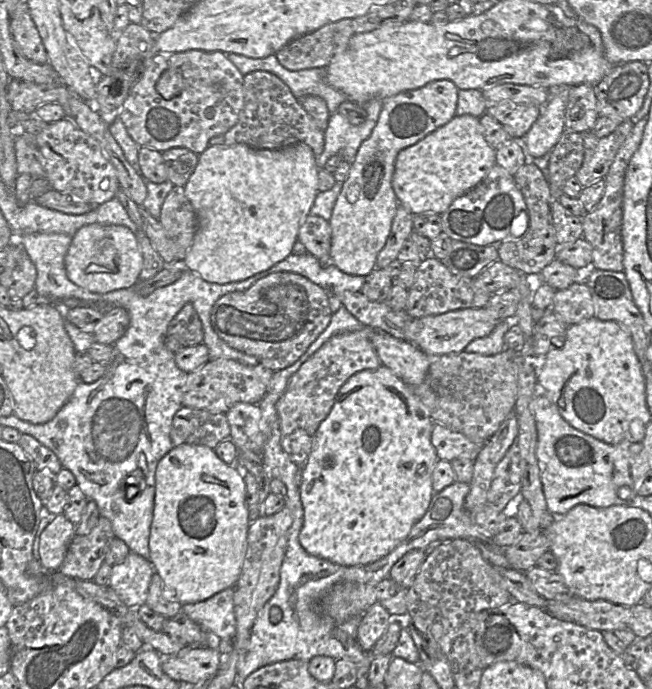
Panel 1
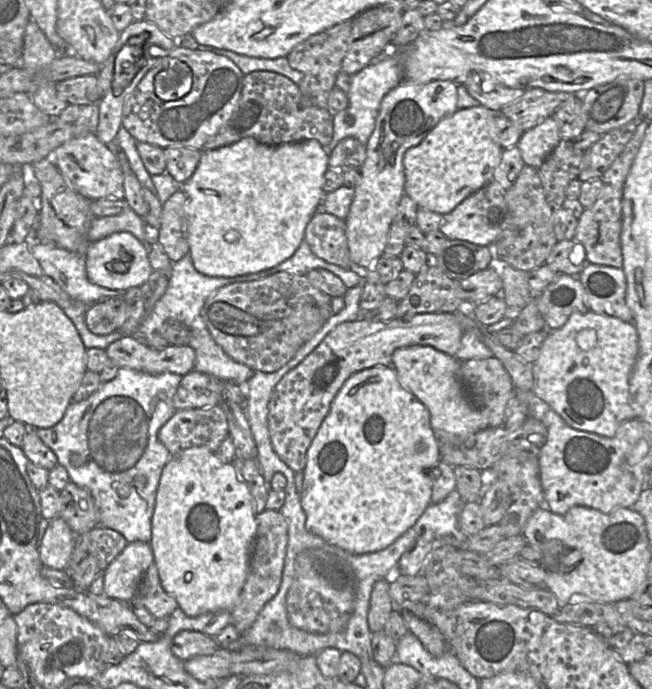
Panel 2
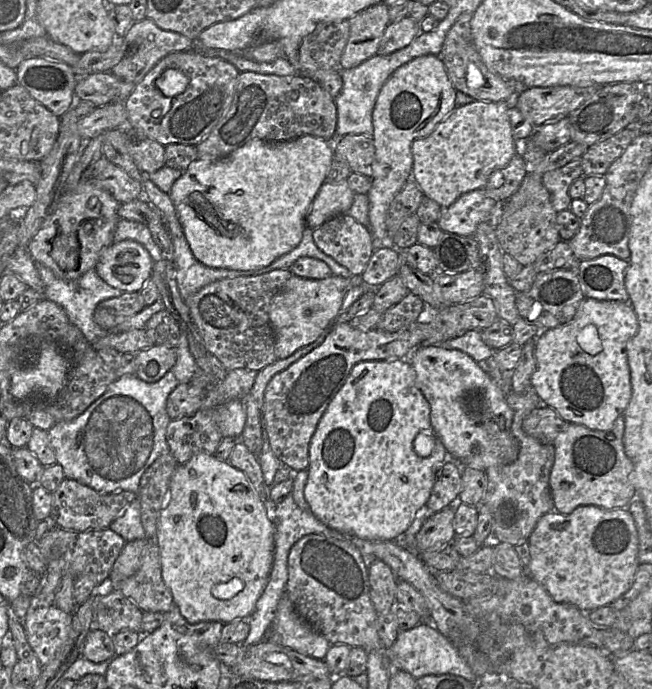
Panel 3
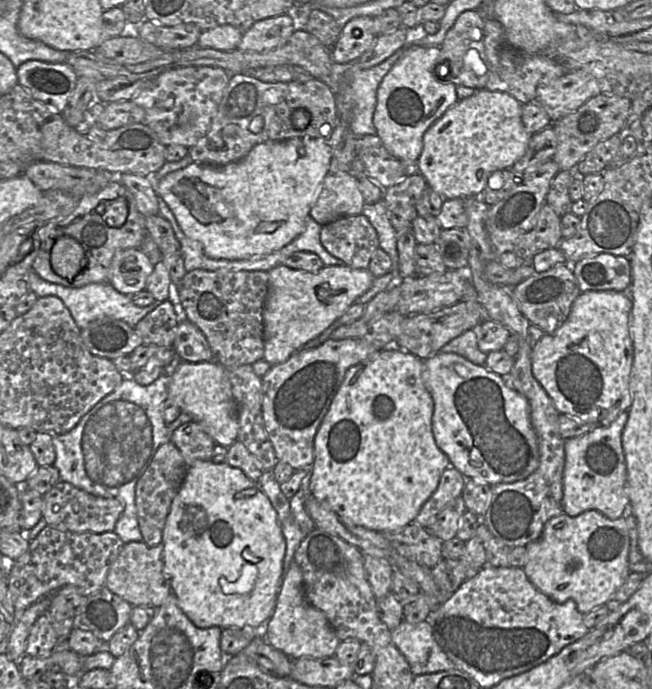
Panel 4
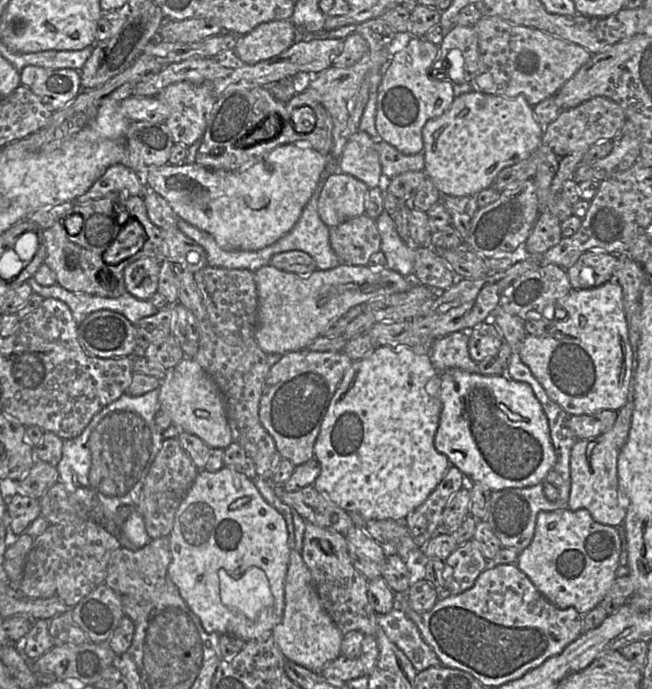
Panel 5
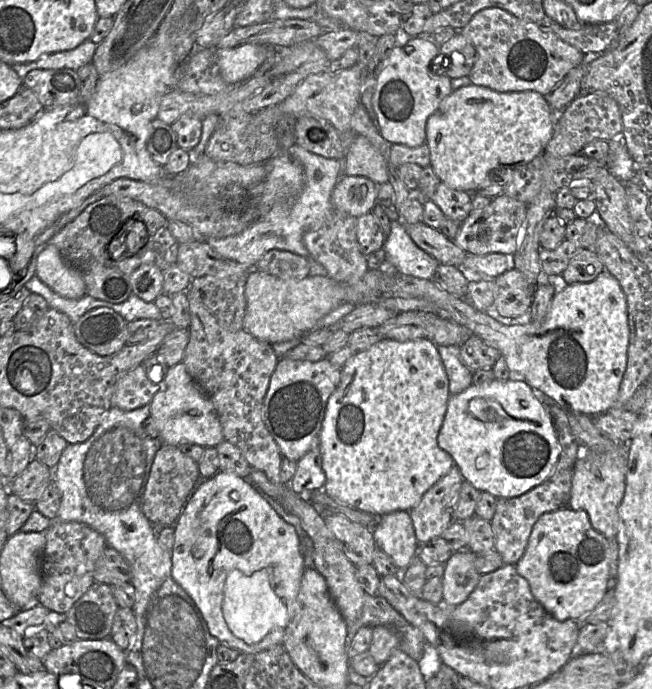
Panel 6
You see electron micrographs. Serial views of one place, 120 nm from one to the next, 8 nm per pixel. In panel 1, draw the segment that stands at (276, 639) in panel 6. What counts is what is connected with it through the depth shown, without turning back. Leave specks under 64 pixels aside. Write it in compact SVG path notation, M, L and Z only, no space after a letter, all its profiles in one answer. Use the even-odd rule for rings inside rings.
M182 444L174 446L158 463L155 476L155 501L153 520L150 528L149 549L150 562L164 582L164 587L171 591L174 597L182 605L207 600L213 595L231 587L235 587L241 571L247 551L247 538L250 526L248 509L246 506L246 485L244 473L236 465L228 465L215 453L215 450L203 445Z

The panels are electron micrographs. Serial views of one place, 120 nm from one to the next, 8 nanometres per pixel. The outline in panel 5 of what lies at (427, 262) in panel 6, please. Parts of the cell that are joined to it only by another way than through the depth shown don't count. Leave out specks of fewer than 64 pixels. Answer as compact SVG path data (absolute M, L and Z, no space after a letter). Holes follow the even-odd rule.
M386 210L376 219L376 224L381 236L380 250L387 259L386 267L412 279L415 247L401 239L393 217Z

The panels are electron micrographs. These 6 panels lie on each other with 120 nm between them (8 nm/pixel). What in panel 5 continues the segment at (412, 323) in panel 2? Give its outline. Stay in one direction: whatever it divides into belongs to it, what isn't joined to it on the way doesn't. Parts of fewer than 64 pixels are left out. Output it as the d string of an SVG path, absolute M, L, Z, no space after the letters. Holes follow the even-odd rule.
M302 349L284 354L276 364L271 366L260 399L259 419L262 426L274 439L282 458L298 466L314 457L314 444L323 418L345 371L353 362L342 351L316 352Z

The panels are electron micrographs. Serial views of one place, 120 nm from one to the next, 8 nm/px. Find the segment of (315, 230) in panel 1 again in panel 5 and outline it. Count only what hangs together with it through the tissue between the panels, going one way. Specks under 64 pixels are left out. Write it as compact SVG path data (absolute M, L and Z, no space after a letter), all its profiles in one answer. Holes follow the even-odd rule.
M364 213L330 228L329 242L335 254L340 258L341 263L366 266L371 255L380 251L381 236L376 220Z

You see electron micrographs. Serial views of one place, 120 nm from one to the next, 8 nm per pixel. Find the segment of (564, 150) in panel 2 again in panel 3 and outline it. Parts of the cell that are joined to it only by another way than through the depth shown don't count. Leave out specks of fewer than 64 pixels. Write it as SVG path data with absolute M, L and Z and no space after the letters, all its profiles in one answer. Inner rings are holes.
M581 158L543 174L542 182L549 192L551 203L557 213L569 209L572 201L569 196L569 187L580 177L583 177Z

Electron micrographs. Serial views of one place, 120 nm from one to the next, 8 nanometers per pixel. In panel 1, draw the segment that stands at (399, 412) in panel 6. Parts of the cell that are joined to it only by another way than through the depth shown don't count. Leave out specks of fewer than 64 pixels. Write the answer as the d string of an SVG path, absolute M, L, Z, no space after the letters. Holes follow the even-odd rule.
M388 367L363 370L348 379L340 388L334 405L327 418L320 424L314 437L311 453L302 468L300 498L304 509L304 524L300 532L301 546L314 556L329 560L342 566L358 566L374 563L394 550L410 533L412 527L426 513L433 497L432 472L438 460L436 450L431 443L434 422L429 410Z

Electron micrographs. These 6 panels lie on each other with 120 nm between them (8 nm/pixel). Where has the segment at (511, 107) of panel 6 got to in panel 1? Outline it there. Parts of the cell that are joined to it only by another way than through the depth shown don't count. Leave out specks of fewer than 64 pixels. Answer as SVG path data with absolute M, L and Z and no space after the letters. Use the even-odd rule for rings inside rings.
M455 115L413 146L401 150L395 161L392 187L399 205L413 215L441 215L459 196L477 186L496 164L496 149L485 140L478 117Z

